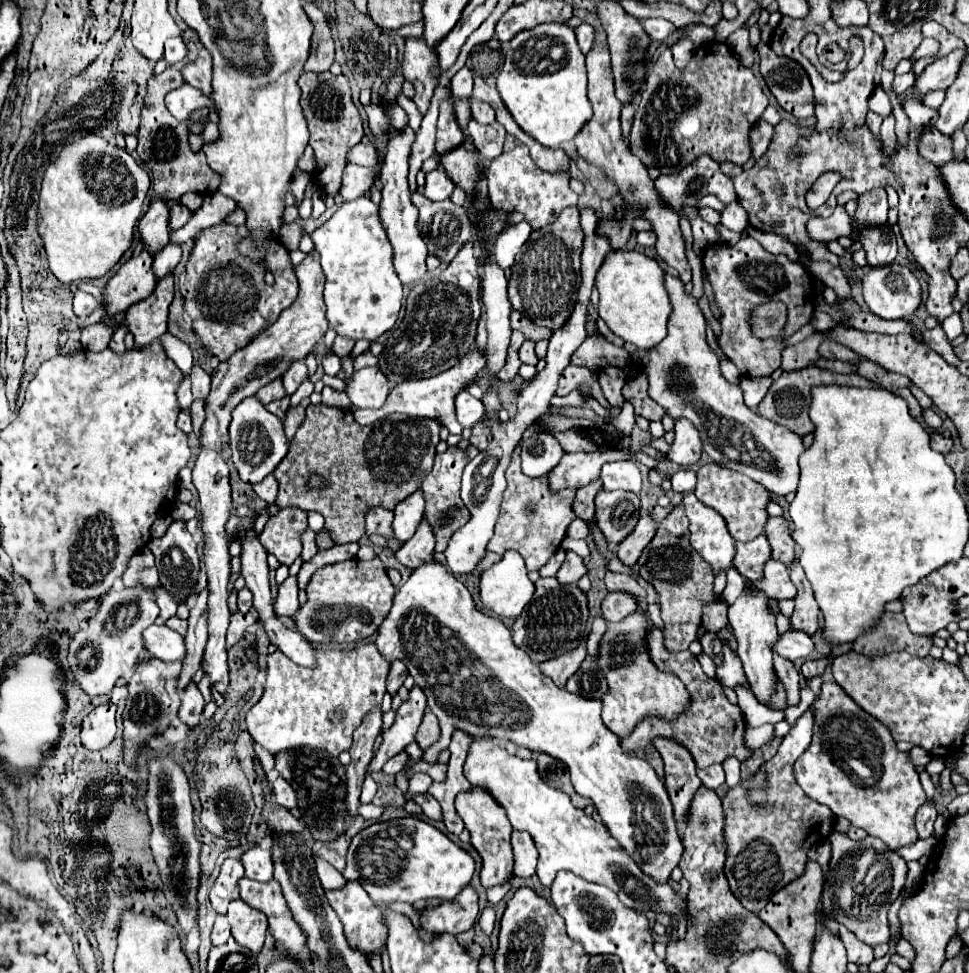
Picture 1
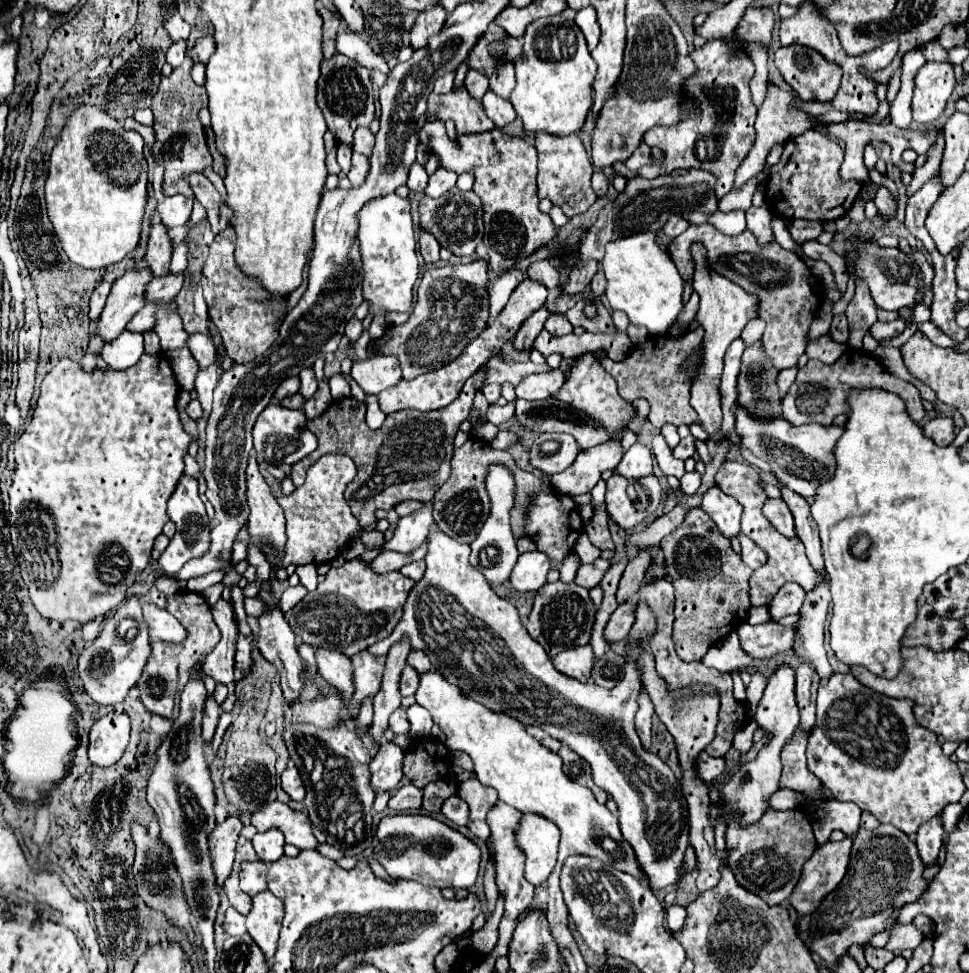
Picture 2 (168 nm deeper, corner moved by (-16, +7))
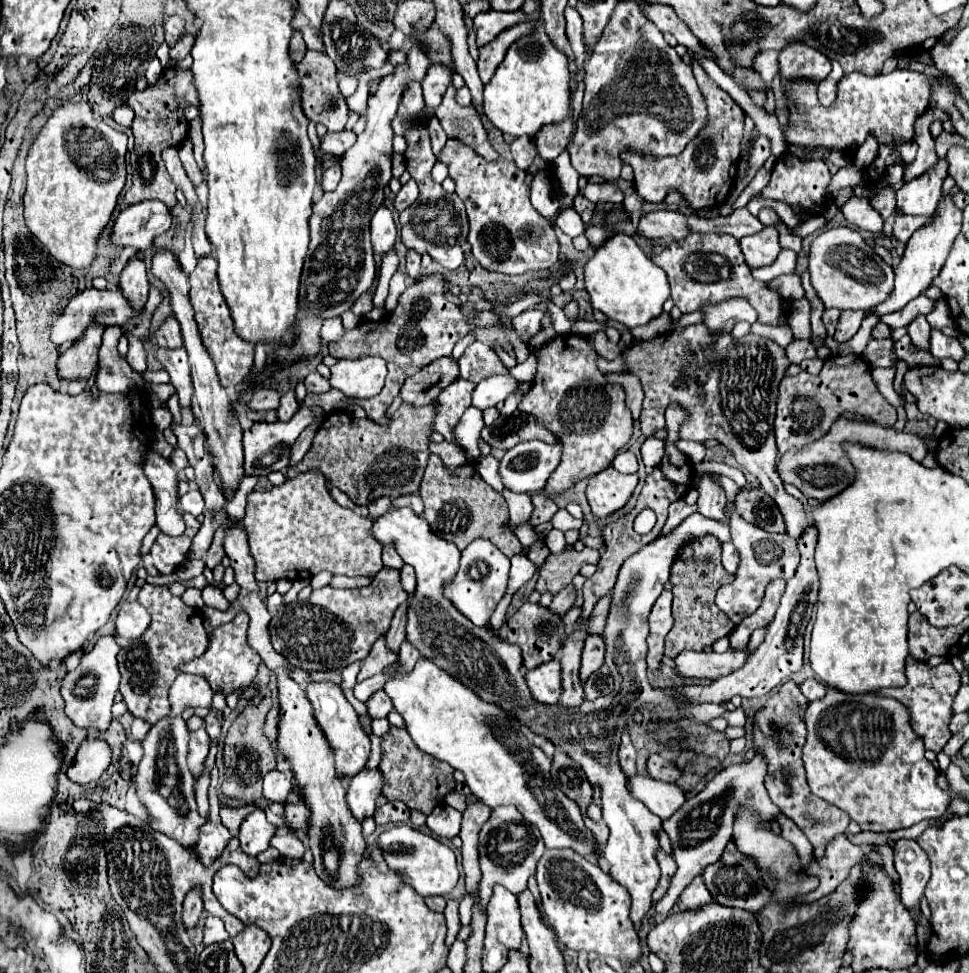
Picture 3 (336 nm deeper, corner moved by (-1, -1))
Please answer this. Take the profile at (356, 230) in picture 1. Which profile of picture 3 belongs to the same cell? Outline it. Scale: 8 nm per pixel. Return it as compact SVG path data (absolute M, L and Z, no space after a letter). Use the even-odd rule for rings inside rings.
M381 206L371 220L371 242L375 254L383 256L387 250L391 250L395 244L395 236L397 236L397 226L393 222L393 214L385 206Z

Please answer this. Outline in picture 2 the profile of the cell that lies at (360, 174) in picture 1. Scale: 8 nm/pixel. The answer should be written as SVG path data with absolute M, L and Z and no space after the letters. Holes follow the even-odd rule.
M352 154L352 168L348 172L348 180L352 182L352 186L360 186L364 184L368 176L368 156L360 156L360 154Z

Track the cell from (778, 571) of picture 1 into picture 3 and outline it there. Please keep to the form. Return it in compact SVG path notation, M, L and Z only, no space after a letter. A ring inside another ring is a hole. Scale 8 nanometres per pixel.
M729 504L729 510L731 510L731 520L729 520L731 540L739 552L739 568L735 572L735 580L729 586L721 586L717 590L715 604L735 624L739 624L745 616L751 616L761 606L765 586L771 580L775 580L775 578L789 580L795 574L795 568L799 564L799 550L797 550L797 540L793 540L789 534L779 534L779 536L769 534L769 532L745 522L733 510L733 504Z

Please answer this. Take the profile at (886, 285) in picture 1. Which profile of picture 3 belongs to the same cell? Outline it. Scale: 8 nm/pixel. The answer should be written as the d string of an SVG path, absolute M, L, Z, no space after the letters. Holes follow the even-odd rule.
M833 228L813 240L809 252L809 274L825 308L869 310L881 304L893 290L893 268L875 254L857 230L851 228Z

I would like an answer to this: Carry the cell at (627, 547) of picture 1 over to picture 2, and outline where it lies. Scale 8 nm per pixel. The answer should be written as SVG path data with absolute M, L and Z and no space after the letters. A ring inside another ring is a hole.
M640 550L634 558L630 558L622 578L620 578L620 588L618 588L618 602L626 602L632 600L634 594L638 592L642 580L644 580L644 572L648 572L648 560L652 560L648 550Z

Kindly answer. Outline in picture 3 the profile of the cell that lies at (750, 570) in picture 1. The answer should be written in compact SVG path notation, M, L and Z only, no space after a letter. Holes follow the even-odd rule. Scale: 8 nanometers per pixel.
M731 542L723 544L723 556L721 556L721 560L723 560L725 570L731 572L731 574L735 574L737 566L739 566L739 554L737 554L737 550L735 550L735 546Z

